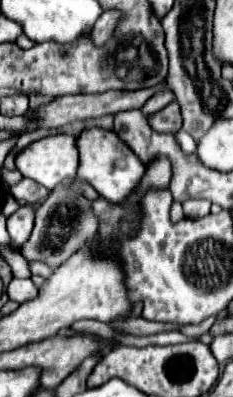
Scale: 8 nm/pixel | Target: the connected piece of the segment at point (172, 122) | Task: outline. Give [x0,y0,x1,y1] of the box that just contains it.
[148,102,182,134]

